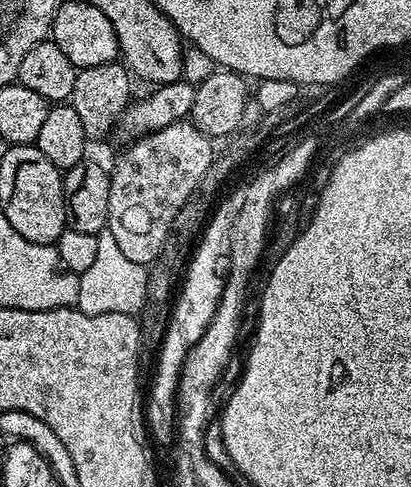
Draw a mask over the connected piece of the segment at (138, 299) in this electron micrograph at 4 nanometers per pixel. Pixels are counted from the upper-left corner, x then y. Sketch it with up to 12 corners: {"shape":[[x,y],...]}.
{"shape":[[109,231],[79,273],[85,314],[143,311],[148,265],[125,258]]}

